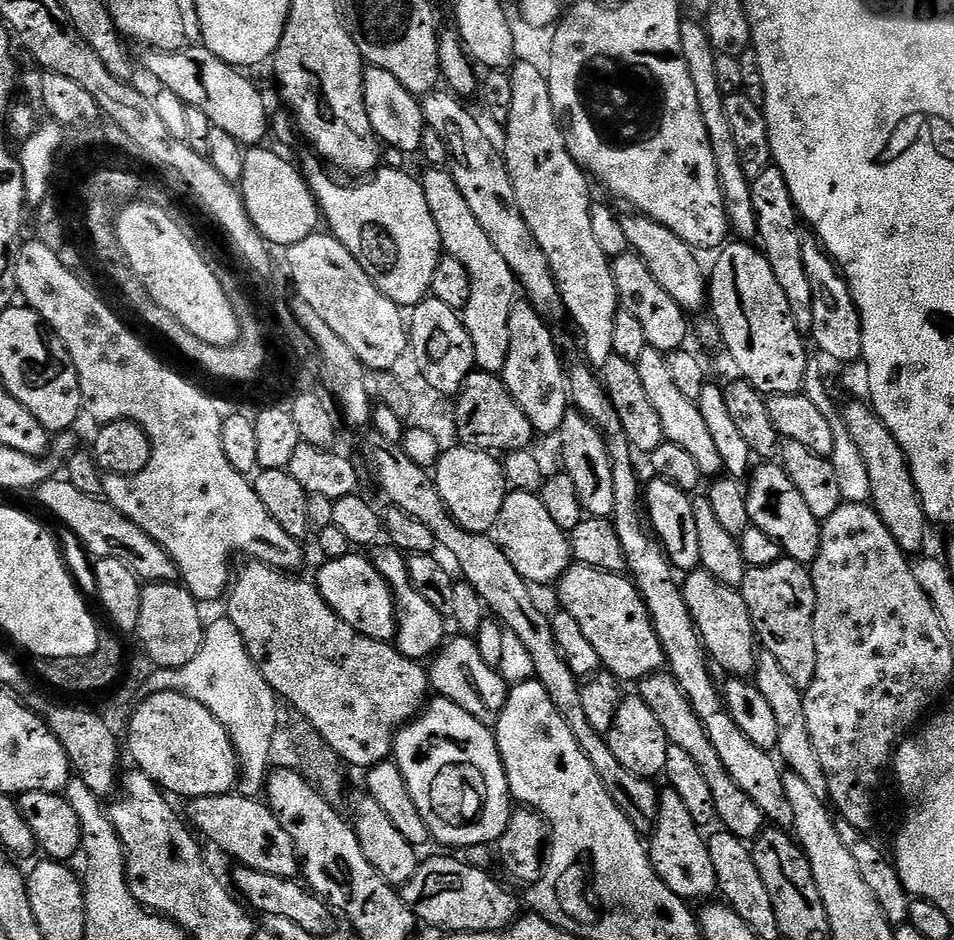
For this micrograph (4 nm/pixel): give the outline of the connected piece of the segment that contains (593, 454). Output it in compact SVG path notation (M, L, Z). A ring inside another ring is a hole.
M570 408L558 431L562 446L563 468L579 492L580 502L587 515L605 519L614 514L613 464L603 432L587 416Z

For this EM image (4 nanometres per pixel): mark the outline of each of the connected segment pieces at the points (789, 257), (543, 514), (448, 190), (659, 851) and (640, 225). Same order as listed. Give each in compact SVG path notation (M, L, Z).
M769 166L757 180L755 178L751 181L751 188L753 204L758 216L760 240L764 242L762 250L771 263L775 278L782 286L788 300L811 301L813 299L812 284L809 282L808 271L804 265L804 244L792 238L796 220L798 224L798 213L790 190L786 186L786 178L781 174L779 168Z
M509 491L496 521L494 536L518 574L522 574L529 585L555 585L574 564L569 533L558 526L535 492Z
M432 168L422 176L422 183L426 202L430 202L430 210L438 222L443 251L462 261L470 277L470 293L468 302L462 309L462 319L474 342L476 363L483 371L503 373L508 356L511 310L518 300L516 275L510 270L506 258L498 254L496 244L470 210L451 171L443 172L440 168Z
M666 795L659 801L659 815L654 820L656 833L650 836L650 851L652 863L656 865L656 872L674 890L674 894L692 902L699 892L708 888L708 880L717 879L716 867L712 861L712 854L708 849L706 836L700 833L696 825L697 817L684 805L679 795Z
M636 214L633 217L621 219L629 247L650 266L666 294L670 294L670 298L674 298L674 302L678 302L689 313L698 311L703 304L705 307L710 300L710 284L706 279L706 268L704 272L703 266L696 261L697 253L692 245L675 236L665 224L651 220L649 216Z

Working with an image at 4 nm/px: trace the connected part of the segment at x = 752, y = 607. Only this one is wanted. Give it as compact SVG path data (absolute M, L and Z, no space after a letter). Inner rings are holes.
M781 558L770 566L749 567L744 574L742 593L763 651L774 654L790 676L790 681L799 689L807 690L816 669L816 591L812 585L811 571L797 560L787 558Z

